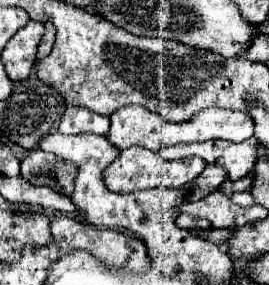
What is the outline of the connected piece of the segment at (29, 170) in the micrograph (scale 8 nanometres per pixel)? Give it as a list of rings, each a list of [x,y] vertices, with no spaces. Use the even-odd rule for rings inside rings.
[[[41,149],[29,151],[21,161],[21,175],[35,185],[49,185],[55,191],[70,197],[73,193],[77,168],[70,161],[59,159]]]

